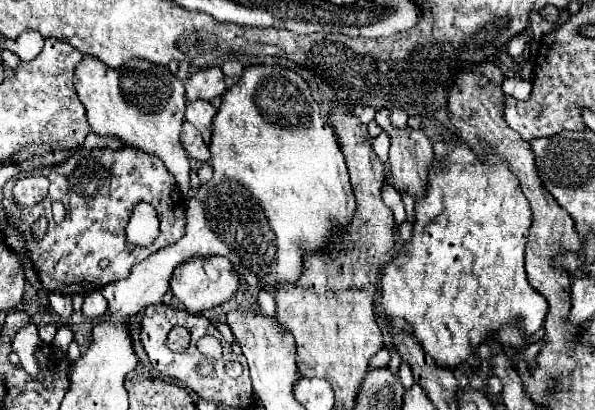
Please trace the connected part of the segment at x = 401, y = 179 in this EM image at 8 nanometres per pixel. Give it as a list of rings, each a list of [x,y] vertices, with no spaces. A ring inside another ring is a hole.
[[[377,110],[375,114],[375,122],[387,132],[389,140],[391,140],[391,148],[389,148],[389,162],[391,162],[391,178],[393,178],[393,186],[397,190],[405,190],[409,194],[413,194],[415,198],[419,198],[425,192],[425,184],[427,184],[427,170],[431,166],[433,160],[433,146],[429,142],[429,138],[425,136],[423,130],[413,130],[409,126],[405,128],[395,128],[389,120],[389,110]]]

